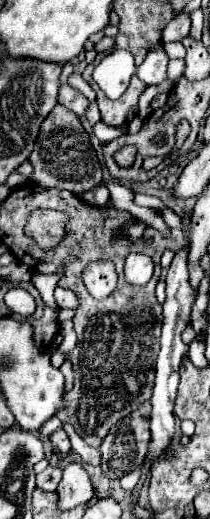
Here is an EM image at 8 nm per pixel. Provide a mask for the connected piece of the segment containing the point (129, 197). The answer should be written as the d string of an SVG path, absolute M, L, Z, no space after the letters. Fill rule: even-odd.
M109 182L107 188L109 188L109 194L111 194L111 200L113 200L115 208L127 210L131 216L139 216L139 218L147 220L149 226L157 228L163 236L169 236L169 226L165 224L165 220L163 220L163 218L157 218L157 216L153 214L153 210L149 210L149 208L135 206L135 204L133 204L133 192L131 192L129 188L125 188L125 186L119 184L119 182Z

